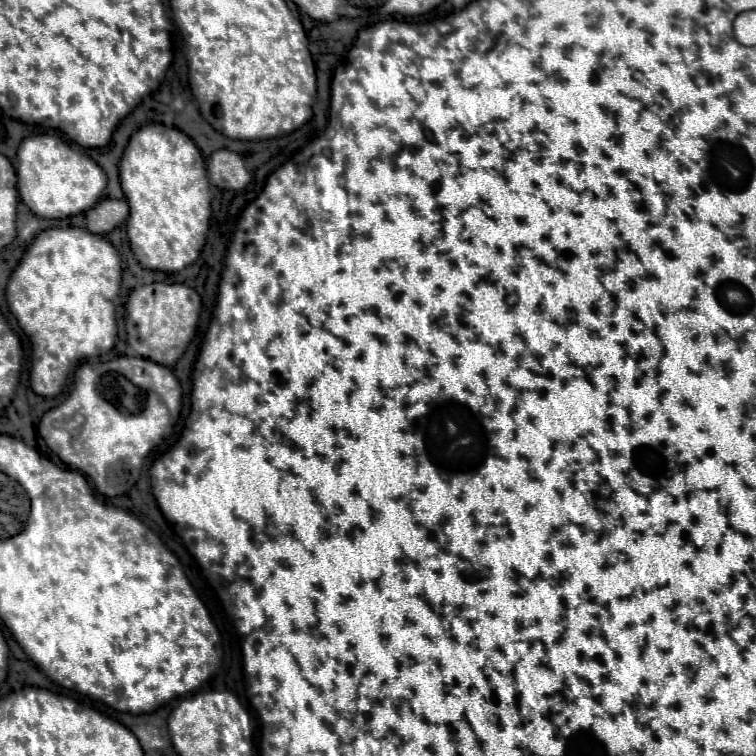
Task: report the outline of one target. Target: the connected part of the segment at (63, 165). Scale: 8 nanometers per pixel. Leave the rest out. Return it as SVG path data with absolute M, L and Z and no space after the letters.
M53 134L29 136L17 150L17 190L21 202L41 218L69 218L95 206L107 186L107 176L87 154Z

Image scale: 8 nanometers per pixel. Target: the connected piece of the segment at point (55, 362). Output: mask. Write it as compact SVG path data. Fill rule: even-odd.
M49 228L37 234L5 288L9 310L31 340L30 386L35 394L59 396L77 360L105 356L113 348L117 336L113 300L119 286L121 258L103 236L83 228Z

